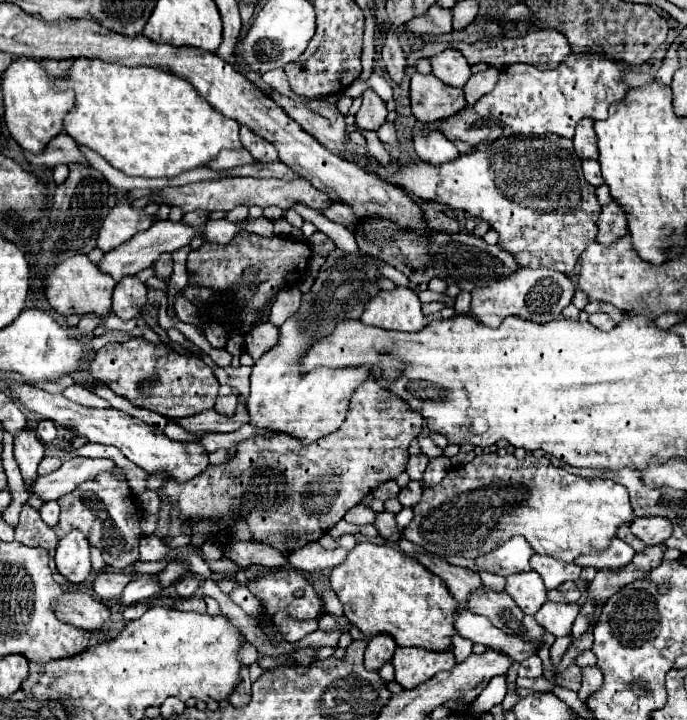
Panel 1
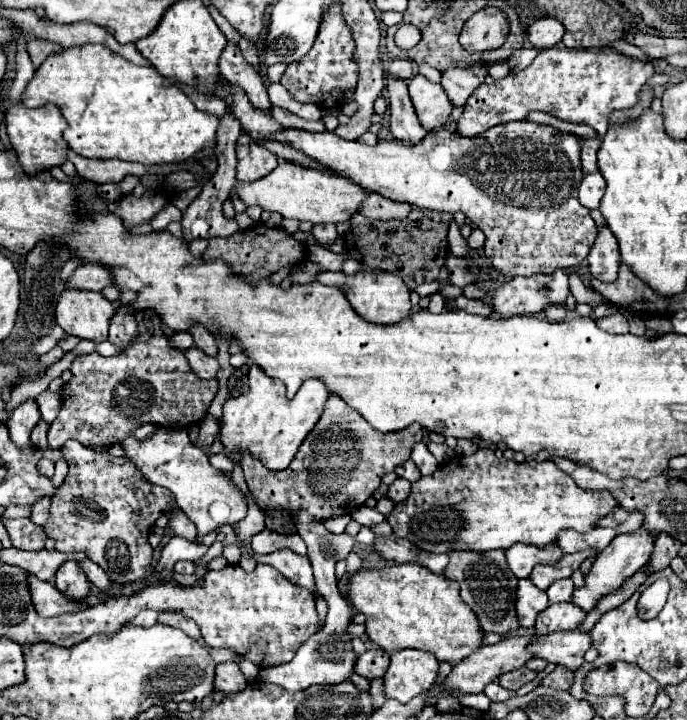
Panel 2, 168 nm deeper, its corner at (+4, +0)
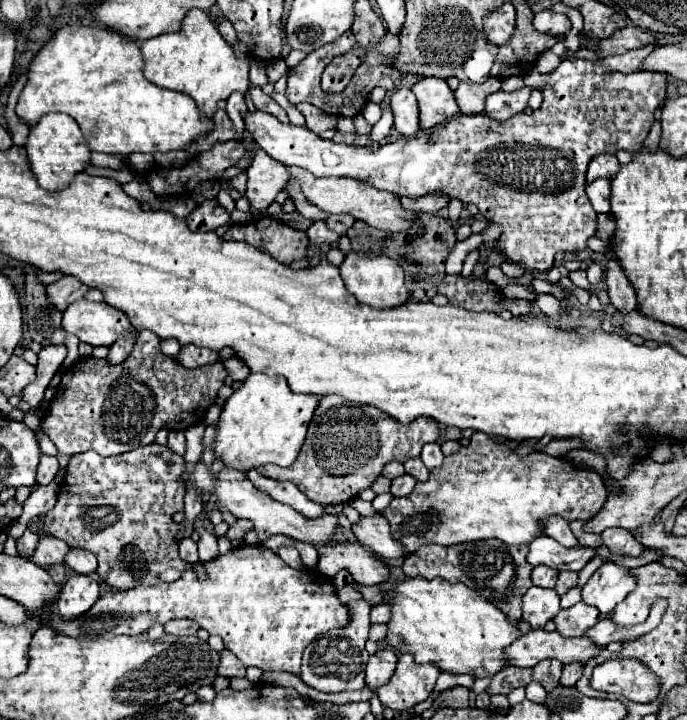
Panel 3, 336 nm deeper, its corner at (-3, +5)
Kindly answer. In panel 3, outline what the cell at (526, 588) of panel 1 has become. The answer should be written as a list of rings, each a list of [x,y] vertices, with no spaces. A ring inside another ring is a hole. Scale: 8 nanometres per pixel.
[[[532,586],[522,598],[524,620],[532,628],[542,628],[548,620],[552,620],[560,610],[560,596],[554,588],[538,588]]]

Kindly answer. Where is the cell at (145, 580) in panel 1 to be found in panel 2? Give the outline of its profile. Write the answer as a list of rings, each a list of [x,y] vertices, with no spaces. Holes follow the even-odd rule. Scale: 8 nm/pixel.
[[[171,537],[169,543],[163,547],[161,557],[157,561],[157,567],[153,569],[155,573],[159,573],[161,577],[171,577],[173,565],[181,559],[189,559],[189,561],[197,561],[207,553],[205,545],[187,541],[183,537]]]

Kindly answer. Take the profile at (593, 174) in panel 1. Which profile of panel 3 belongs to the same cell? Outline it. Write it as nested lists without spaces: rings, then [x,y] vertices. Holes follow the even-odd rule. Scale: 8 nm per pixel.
[[[596,178],[586,186],[586,196],[596,212],[610,212],[610,180]]]

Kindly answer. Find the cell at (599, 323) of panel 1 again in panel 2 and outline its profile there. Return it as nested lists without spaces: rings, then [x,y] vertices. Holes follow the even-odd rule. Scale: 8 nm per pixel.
[[[615,313],[615,315],[609,315],[609,317],[597,319],[597,325],[601,329],[605,329],[607,333],[617,333],[617,335],[629,333],[629,323],[627,323],[627,319],[621,313]]]

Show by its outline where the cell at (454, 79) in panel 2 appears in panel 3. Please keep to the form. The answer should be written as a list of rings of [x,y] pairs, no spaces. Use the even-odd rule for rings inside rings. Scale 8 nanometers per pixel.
[[[488,78],[484,84],[460,82],[460,86],[454,92],[454,98],[462,114],[480,114],[484,110],[486,94],[496,90],[500,90],[500,78]]]

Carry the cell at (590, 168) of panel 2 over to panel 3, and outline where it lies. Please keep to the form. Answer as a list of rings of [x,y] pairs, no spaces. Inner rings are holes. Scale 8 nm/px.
[[[598,154],[596,158],[592,158],[590,166],[588,166],[588,182],[596,180],[596,178],[612,178],[620,168],[620,162],[616,160],[614,154]]]

